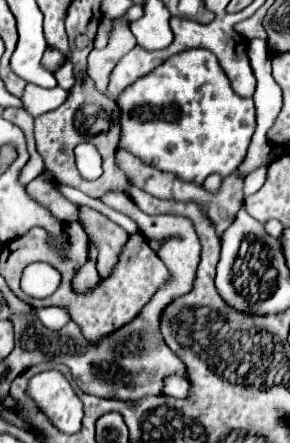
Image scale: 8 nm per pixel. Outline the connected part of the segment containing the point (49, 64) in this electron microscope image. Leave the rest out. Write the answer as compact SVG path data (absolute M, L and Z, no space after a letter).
M46 49L46 53L44 53L44 59L42 59L42 63L44 63L44 67L46 69L50 69L50 71L56 71L62 63L64 63L64 55L62 53L58 53L56 49Z

